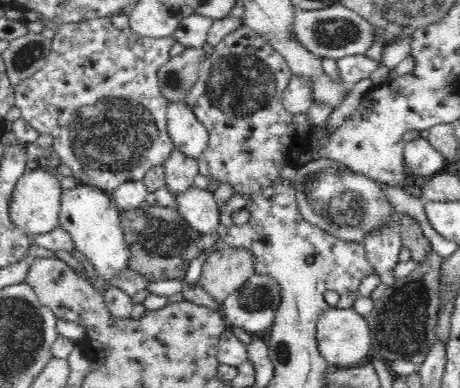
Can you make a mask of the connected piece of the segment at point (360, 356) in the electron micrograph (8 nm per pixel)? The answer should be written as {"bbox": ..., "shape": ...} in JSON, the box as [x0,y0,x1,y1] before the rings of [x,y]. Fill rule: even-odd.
{"bbox":[316,307,373,368],"shape":[[[333,307],[323,313],[316,325],[316,338],[320,355],[326,359],[331,368],[359,367],[373,355],[368,321],[352,307],[349,309]]]}

